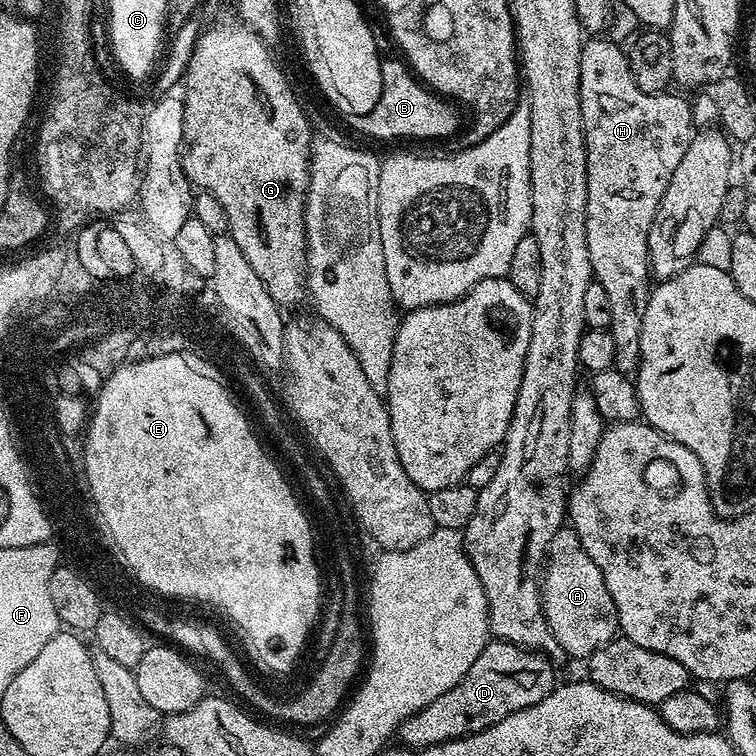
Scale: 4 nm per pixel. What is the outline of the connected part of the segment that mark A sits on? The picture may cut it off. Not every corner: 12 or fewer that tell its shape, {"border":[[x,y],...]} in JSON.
{"border":[[571,527],[548,548],[540,601],[565,657],[617,639],[602,570]]}

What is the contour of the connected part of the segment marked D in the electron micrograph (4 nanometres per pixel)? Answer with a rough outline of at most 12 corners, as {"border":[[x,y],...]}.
{"border":[[489,639],[457,688],[400,724],[405,748],[478,734],[558,683],[543,652]]}

